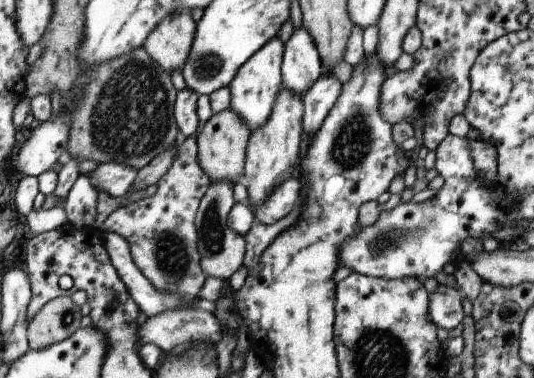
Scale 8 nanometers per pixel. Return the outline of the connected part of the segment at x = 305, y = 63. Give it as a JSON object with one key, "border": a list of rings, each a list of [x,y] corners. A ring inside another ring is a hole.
{"border":[[[302,26],[293,28],[283,44],[281,58],[281,86],[300,98],[323,73],[319,54],[312,37]]]}

